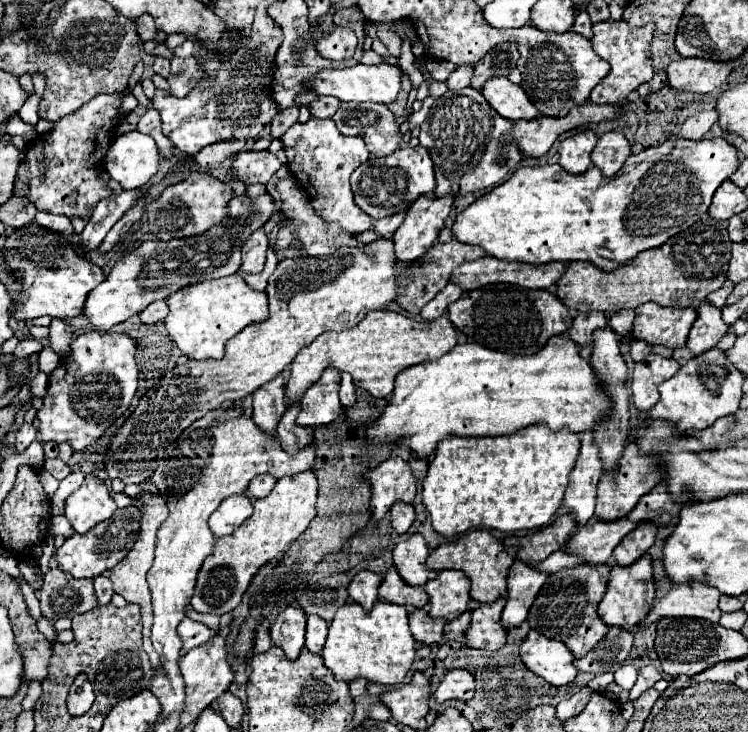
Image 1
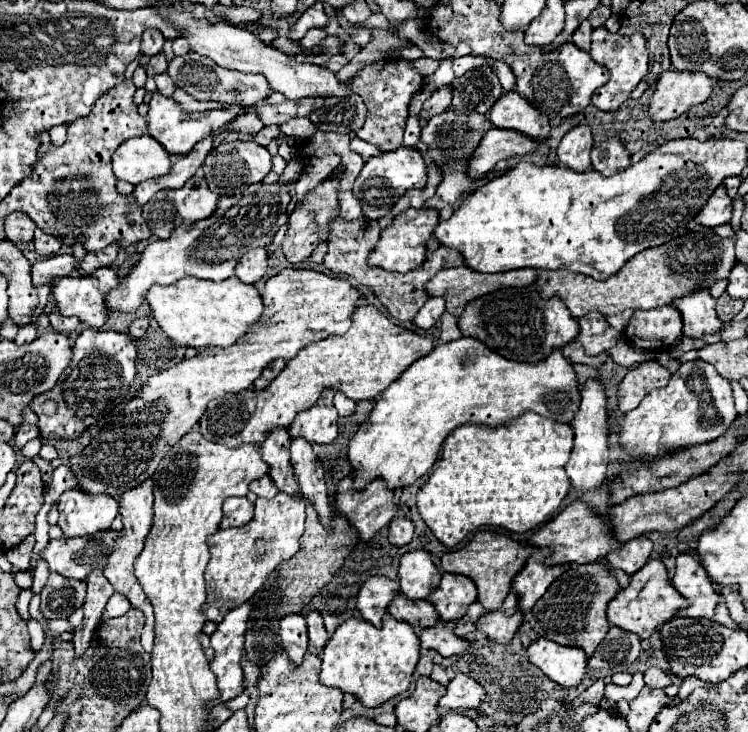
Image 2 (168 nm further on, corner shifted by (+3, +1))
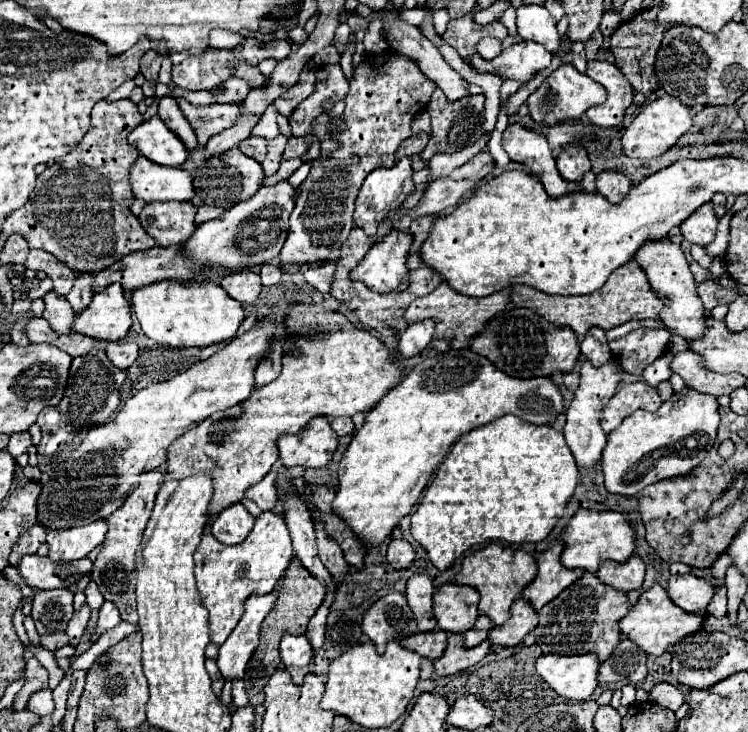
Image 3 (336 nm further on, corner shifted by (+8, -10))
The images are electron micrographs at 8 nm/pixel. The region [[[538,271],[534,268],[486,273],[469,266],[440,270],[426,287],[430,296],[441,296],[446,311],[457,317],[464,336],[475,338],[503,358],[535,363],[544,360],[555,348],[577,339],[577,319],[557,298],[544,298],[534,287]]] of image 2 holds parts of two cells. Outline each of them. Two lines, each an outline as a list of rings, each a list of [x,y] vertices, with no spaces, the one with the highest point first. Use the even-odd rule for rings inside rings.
[[[455,266],[445,270],[440,270],[432,277],[426,287],[430,296],[441,296],[445,300],[446,311],[450,312],[452,316],[458,317],[463,312],[464,307],[468,301],[475,300],[476,297],[485,296],[501,290],[501,288],[522,288],[535,286],[538,271],[534,268],[522,268],[507,270],[505,272],[486,273],[472,270],[469,266]]]
[[[534,286],[501,288],[468,301],[457,317],[457,325],[464,336],[475,338],[503,358],[516,362],[535,363],[544,360],[555,348],[577,339],[577,319],[557,298],[540,296]]]

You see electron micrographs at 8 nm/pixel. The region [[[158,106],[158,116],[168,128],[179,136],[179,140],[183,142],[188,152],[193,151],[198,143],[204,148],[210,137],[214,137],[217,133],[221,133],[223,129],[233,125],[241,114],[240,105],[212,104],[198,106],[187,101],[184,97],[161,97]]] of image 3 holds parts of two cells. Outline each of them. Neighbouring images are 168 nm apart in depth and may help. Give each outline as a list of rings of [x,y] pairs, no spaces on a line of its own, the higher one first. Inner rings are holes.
[[[172,96],[161,97],[158,106],[158,116],[163,123],[179,136],[179,140],[183,142],[188,152],[193,151],[198,144],[194,129],[184,118],[183,112],[176,106],[175,98]]]
[[[184,97],[175,98],[176,106],[183,112],[184,118],[194,129],[197,141],[202,148],[207,145],[210,137],[221,133],[235,123],[240,117],[240,105],[230,104],[212,104],[212,105],[194,105],[184,99]]]

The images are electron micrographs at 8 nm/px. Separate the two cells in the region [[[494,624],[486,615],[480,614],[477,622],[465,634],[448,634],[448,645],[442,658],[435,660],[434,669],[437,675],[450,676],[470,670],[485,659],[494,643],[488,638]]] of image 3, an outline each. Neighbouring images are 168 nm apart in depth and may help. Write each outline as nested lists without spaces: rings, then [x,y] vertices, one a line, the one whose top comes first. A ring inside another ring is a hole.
[[[480,614],[473,628],[464,634],[465,647],[472,648],[480,645],[482,641],[488,639],[489,631],[492,631],[492,629],[494,629],[494,624],[491,619]]]
[[[448,634],[448,645],[442,658],[435,660],[434,669],[437,675],[450,676],[470,670],[485,659],[492,650],[494,643],[488,638],[477,647],[465,647],[464,634]]]

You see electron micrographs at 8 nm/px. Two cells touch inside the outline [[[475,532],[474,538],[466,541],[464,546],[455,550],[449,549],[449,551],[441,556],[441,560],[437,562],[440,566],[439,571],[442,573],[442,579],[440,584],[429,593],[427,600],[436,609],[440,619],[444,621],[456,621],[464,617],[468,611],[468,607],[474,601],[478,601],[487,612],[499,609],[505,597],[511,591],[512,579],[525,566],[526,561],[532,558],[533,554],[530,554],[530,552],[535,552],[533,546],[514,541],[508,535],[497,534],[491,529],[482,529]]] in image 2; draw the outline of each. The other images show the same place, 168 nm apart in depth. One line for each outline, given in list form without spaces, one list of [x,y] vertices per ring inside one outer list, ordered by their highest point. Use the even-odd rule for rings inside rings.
[[[491,529],[475,531],[474,538],[466,541],[459,549],[449,549],[441,556],[439,571],[441,573],[453,573],[468,576],[473,580],[477,588],[477,601],[487,612],[501,607],[505,597],[511,591],[512,579],[516,573],[525,566],[526,561],[532,558],[535,552],[533,546],[527,543],[514,541],[513,538],[504,534],[497,534]]]
[[[442,573],[440,584],[427,598],[444,621],[456,621],[466,615],[468,607],[477,601],[477,588],[468,576]]]

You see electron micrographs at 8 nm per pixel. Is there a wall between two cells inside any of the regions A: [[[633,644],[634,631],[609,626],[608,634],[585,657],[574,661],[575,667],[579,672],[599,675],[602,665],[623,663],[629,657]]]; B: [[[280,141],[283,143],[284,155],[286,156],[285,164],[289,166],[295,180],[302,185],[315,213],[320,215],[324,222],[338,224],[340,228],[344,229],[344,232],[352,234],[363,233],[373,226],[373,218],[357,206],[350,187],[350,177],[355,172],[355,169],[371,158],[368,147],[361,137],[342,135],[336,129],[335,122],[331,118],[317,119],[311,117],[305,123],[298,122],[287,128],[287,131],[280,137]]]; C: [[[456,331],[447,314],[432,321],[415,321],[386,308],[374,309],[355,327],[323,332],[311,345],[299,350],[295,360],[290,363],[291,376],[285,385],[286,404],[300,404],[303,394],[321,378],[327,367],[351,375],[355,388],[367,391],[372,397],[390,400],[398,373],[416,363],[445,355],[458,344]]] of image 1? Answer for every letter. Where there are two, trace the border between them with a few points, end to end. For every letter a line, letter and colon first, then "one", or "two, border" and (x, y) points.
A: one
B: one
C: one

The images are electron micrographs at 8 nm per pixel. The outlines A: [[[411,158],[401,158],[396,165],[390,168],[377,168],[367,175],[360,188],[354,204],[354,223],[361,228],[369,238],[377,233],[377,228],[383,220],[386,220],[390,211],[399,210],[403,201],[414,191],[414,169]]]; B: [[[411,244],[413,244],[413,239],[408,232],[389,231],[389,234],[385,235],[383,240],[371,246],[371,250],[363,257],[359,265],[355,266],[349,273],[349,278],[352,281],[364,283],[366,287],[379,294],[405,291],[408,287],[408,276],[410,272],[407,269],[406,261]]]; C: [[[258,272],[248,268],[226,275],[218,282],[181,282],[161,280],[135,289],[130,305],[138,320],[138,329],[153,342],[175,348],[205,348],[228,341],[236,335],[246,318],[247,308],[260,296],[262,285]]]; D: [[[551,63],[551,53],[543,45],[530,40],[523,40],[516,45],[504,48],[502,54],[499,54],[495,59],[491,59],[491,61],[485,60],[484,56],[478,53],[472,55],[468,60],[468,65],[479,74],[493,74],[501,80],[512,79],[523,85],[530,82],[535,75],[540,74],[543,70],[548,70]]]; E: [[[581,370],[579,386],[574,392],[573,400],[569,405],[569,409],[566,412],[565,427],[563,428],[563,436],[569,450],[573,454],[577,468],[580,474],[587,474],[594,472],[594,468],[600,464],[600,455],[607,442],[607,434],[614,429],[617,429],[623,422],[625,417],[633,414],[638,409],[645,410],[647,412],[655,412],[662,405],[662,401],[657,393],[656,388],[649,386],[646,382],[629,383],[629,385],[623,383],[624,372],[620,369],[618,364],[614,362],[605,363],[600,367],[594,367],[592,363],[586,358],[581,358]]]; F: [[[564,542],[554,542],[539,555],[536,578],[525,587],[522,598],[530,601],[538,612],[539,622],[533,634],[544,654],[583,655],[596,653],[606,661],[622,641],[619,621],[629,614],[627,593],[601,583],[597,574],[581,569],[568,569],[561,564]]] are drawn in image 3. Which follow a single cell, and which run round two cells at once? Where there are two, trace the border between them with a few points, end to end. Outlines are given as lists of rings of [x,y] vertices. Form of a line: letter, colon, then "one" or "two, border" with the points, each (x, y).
A: one
B: one
C: two, border (218, 282), (230, 296), (247, 307)
D: one
E: two, border (622, 382), (602, 408), (599, 416), (599, 425), (606, 434)
F: two, border (586, 572), (552, 598), (538, 612)

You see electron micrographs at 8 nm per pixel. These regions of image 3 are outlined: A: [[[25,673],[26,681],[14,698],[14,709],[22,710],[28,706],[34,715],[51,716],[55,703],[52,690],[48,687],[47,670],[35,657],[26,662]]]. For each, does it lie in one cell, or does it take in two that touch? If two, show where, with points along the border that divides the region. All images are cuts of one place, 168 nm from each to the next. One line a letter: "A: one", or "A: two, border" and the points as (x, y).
A: two, border (47, 687), (38, 690), (26, 702), (27, 705)

